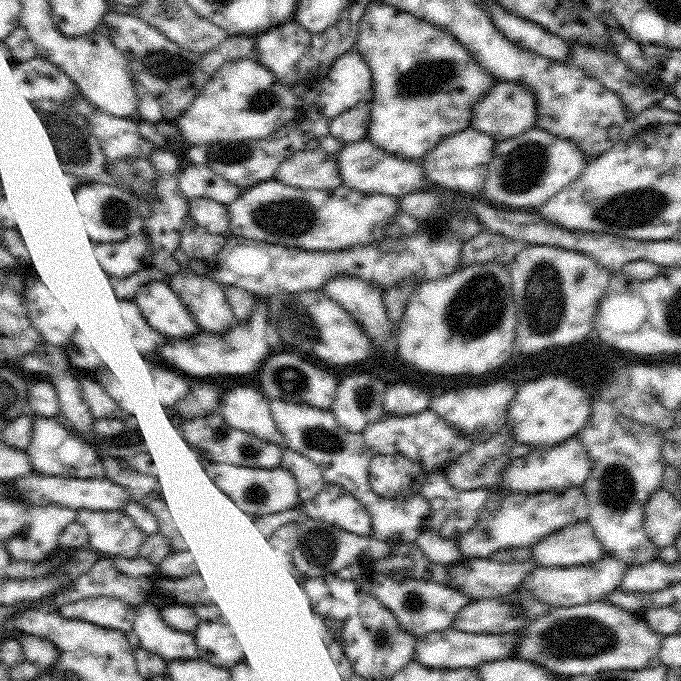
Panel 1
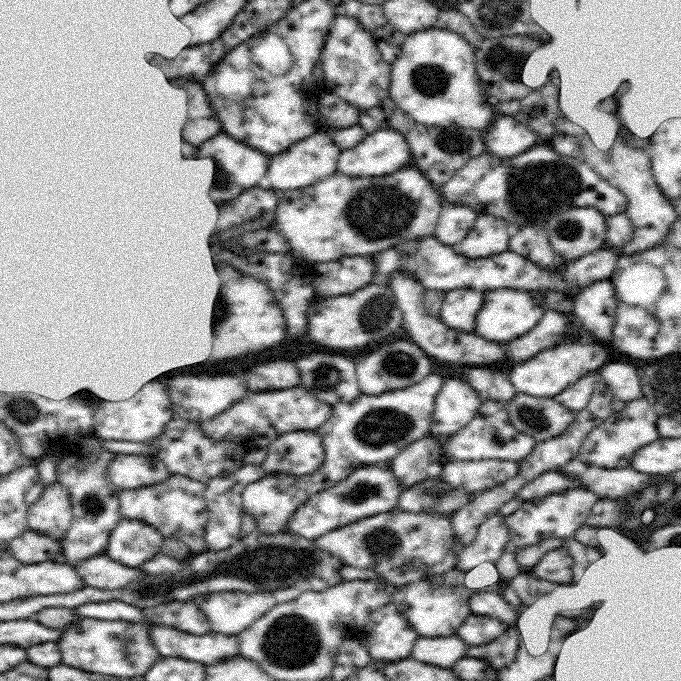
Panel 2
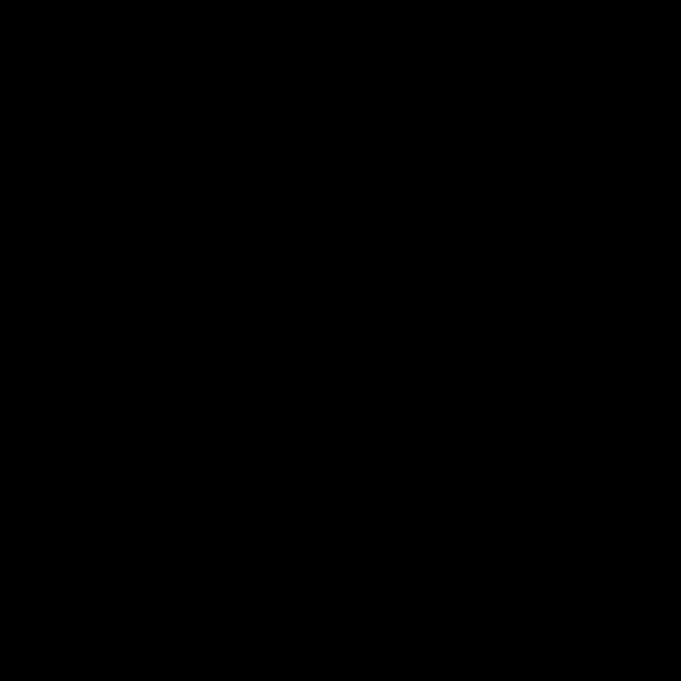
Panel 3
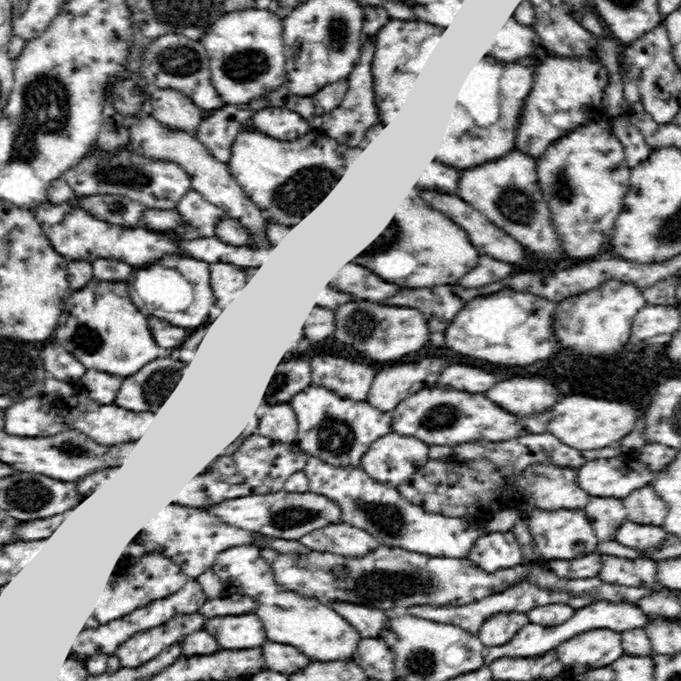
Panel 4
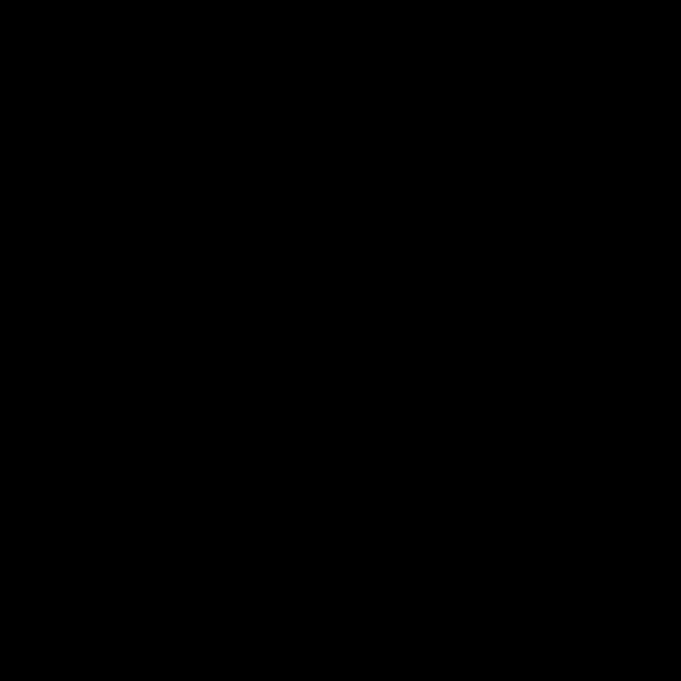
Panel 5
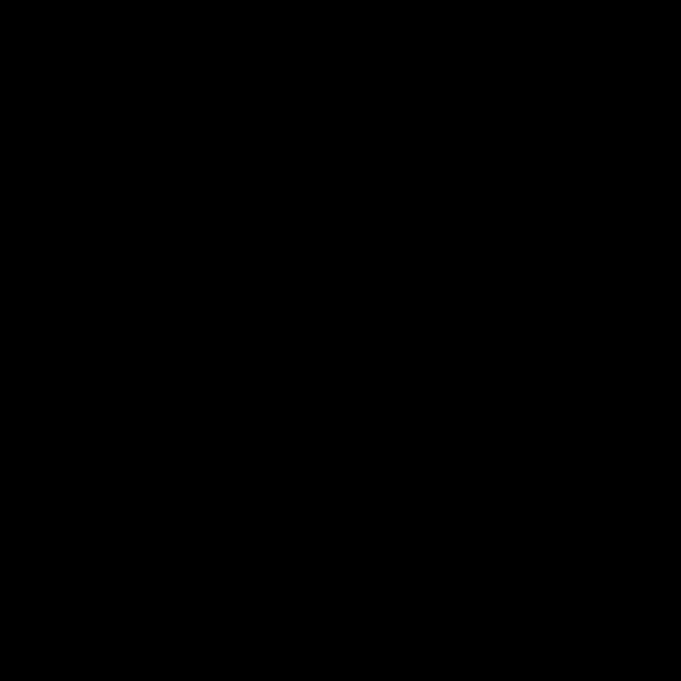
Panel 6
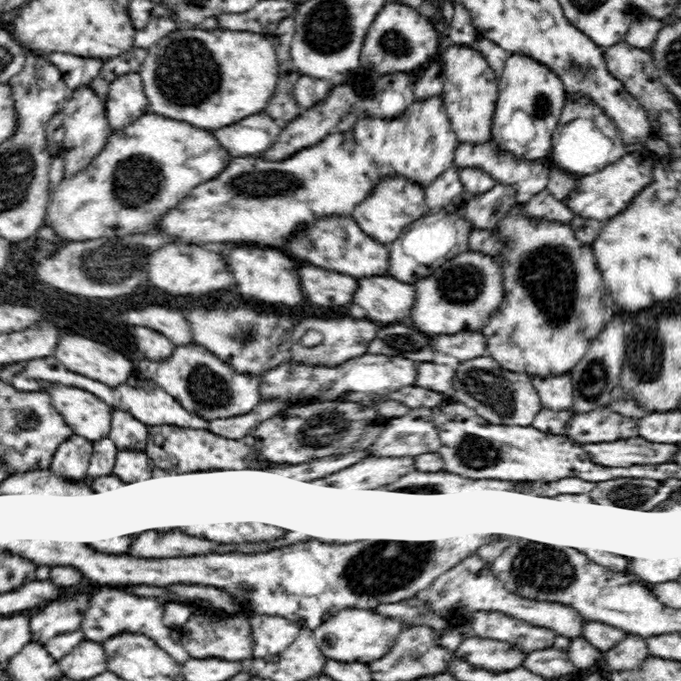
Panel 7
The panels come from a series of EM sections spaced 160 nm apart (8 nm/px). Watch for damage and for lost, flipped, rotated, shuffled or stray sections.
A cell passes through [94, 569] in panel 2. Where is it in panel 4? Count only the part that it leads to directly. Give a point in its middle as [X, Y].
[641, 573]

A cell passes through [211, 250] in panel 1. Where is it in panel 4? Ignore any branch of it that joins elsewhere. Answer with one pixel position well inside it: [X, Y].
[198, 217]

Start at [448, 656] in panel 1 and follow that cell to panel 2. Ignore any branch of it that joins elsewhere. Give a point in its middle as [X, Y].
[203, 649]

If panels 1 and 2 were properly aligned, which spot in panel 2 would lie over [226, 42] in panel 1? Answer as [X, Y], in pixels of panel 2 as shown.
[474, 18]

